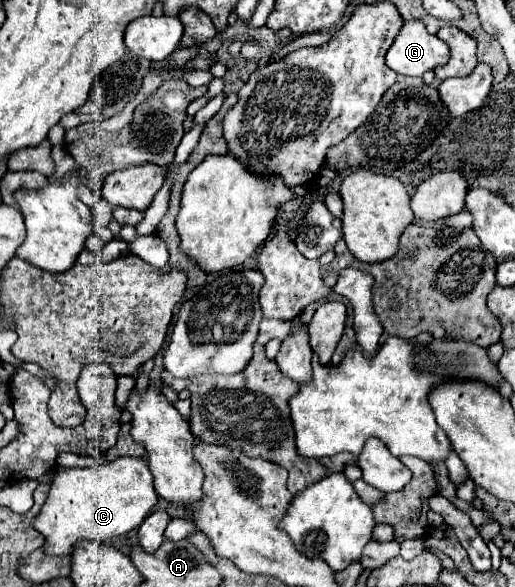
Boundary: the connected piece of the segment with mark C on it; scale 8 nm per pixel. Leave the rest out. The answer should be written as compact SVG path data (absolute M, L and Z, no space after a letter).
M118 457L86 469L60 469L50 485L48 499L34 519L34 529L44 537L44 549L50 555L70 555L76 541L90 539L108 543L140 527L154 511L158 495L152 485L148 461L138 457Z

